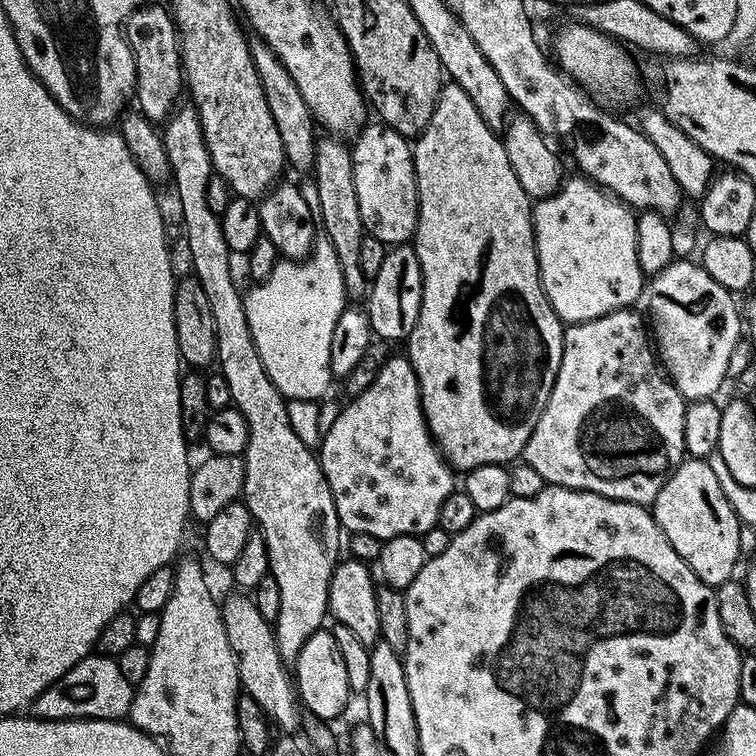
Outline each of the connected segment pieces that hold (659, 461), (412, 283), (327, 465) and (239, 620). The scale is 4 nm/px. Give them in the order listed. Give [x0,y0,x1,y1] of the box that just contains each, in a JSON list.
[[523,308,686,505],[366,246,422,342],[318,355,454,541],[220,595,302,734]]

